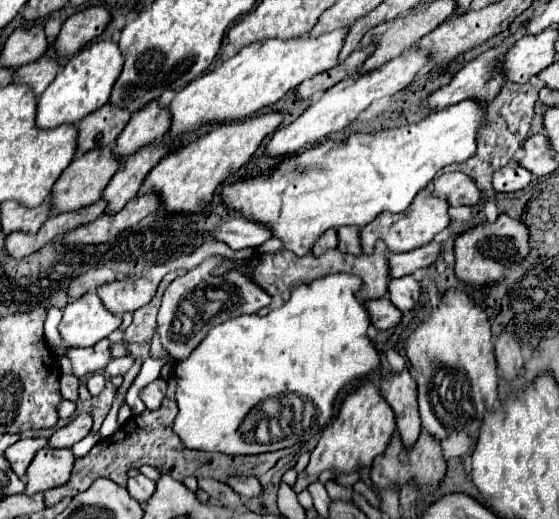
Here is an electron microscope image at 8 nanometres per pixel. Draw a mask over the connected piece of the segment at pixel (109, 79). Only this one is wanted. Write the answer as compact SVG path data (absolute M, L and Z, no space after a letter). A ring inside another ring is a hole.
M100 39L100 41L94 41L88 47L80 49L80 53L70 57L70 61L64 65L64 69L52 81L52 85L40 95L36 125L42 129L52 129L52 127L58 127L64 123L78 123L84 119L84 115L90 115L92 111L106 105L110 99L114 81L118 79L118 73L122 71L122 65L124 65L124 57L122 57L118 45L110 39L106 39L106 41Z

